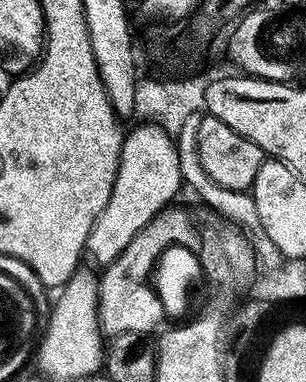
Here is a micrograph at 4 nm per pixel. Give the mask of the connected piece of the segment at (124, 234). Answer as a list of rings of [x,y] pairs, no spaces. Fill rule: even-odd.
[[[158,124],[139,125],[124,141],[118,178],[106,210],[99,215],[98,222],[88,239],[87,257],[105,268],[113,264],[130,246],[141,230],[160,216],[184,188],[178,147],[171,133]]]

